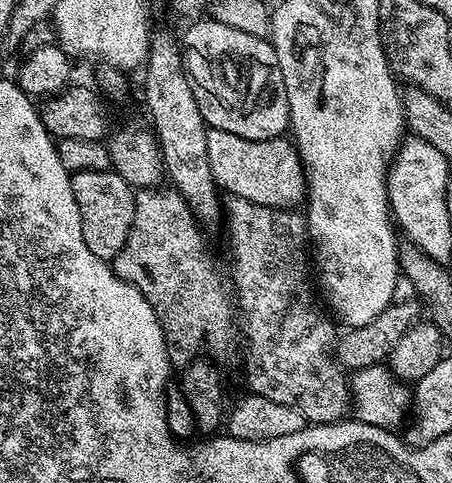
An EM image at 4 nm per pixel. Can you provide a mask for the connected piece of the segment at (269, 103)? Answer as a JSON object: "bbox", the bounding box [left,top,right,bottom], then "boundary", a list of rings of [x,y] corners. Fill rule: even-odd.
{"bbox":[179,17,290,139],"boundary":[[[212,17],[200,19],[193,21],[198,23],[191,24],[179,42],[191,93],[195,93],[206,124],[244,139],[282,138],[290,130],[289,106],[272,42],[218,23]]]}

